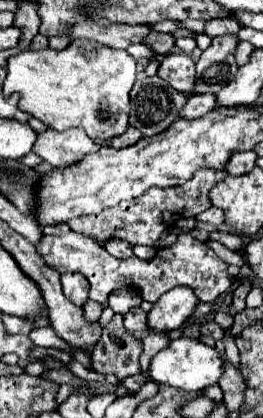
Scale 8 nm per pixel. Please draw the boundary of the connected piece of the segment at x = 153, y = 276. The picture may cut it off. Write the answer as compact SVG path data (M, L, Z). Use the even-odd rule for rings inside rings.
M70 231L64 237L42 235L42 241L38 241L36 249L38 255L42 255L42 259L46 261L46 265L58 269L58 273L82 273L90 283L88 297L94 301L106 301L106 295L110 295L110 291L132 287L140 291L144 301L154 303L160 299L162 293L178 285L184 285L190 287L200 301L212 303L232 285L230 275L226 271L226 263L210 247L192 247L192 245L206 245L206 243L194 239L190 233L180 233L178 241L172 247L160 249L156 257L150 261L142 261L138 257L116 259L92 237Z

